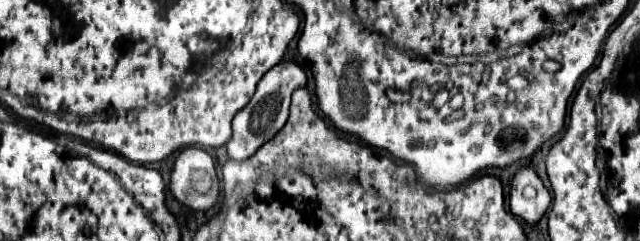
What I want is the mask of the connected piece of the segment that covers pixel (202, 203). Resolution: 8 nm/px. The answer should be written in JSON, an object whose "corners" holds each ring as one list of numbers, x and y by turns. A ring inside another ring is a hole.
{"corners":[[185,147,173,163,169,189,181,205,197,211,211,209,219,197,219,179,211,155,199,147]]}

